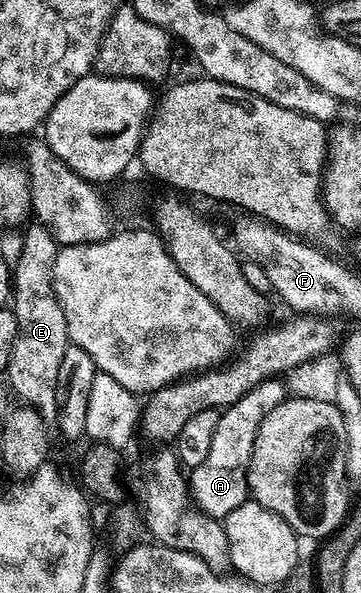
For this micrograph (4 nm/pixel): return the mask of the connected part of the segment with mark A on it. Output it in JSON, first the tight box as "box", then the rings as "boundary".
{"box":[190,379,285,519],"boundary":[[[273,379],[254,387],[249,393],[242,395],[242,399],[238,399],[238,403],[227,406],[221,412],[218,427],[214,427],[214,440],[210,442],[210,451],[206,454],[206,460],[198,463],[198,467],[191,470],[190,473],[190,492],[197,509],[200,509],[206,515],[222,519],[226,515],[230,515],[230,511],[234,511],[234,507],[238,507],[243,501],[249,500],[248,464],[250,463],[250,455],[254,451],[254,439],[258,439],[258,427],[262,427],[264,416],[274,407],[278,407],[278,403],[282,403],[285,399],[285,382],[280,379]]]}

